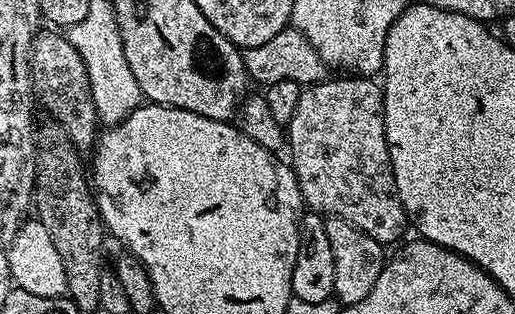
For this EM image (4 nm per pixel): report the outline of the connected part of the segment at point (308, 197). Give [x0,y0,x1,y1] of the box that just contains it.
[286,75,409,247]

